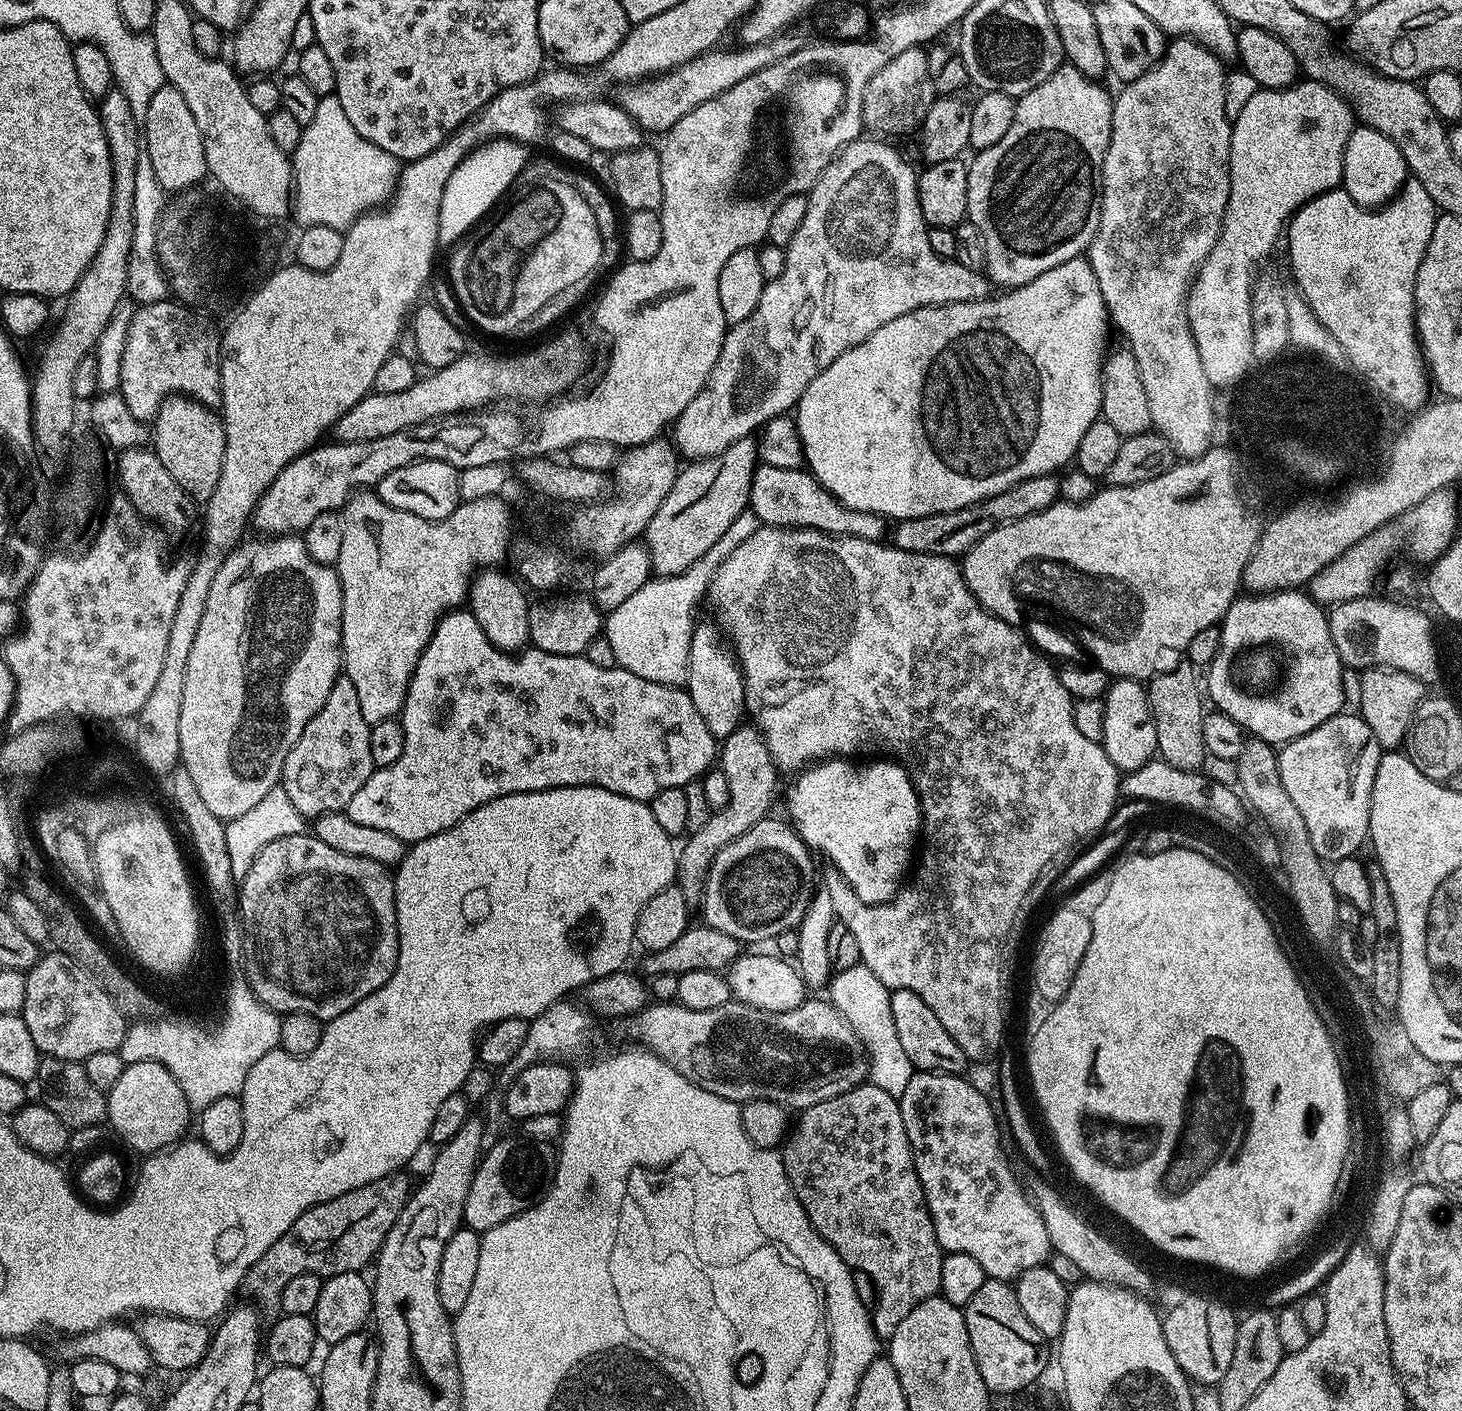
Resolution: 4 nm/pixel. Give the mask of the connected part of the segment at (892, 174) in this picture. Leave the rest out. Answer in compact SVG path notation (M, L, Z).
M861 138L855 140L853 144L848 144L839 154L835 156L826 166L826 170L818 178L818 182L812 187L811 192L807 193L808 205L806 206L806 218L802 218L802 226L794 234L794 238L784 249L786 254L786 266L782 266L782 274L778 274L773 280L765 283L762 290L762 298L758 298L758 306L754 306L754 314L742 322L731 325L722 342L722 350L718 354L718 362L714 362L714 370L710 370L710 378L706 386L682 410L682 414L674 422L676 436L674 435L674 447L685 461L705 460L738 442L743 436L752 436L757 430L763 428L770 418L783 416L791 413L795 409L796 403L802 398L806 386L830 366L846 350L858 346L874 330L886 326L886 322L894 322L894 318L902 318L902 314L910 314L919 308L933 308L939 304L953 304L954 302L974 302L975 300L987 300L993 295L994 285L983 271L975 272L966 266L962 266L954 258L945 258L934 254L934 249L930 247L928 229L930 227L924 220L922 206L918 202L918 179L917 169L912 169L894 149L891 143L885 142L880 138Z

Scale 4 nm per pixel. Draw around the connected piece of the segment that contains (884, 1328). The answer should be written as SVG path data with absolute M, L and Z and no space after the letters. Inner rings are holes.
M865 1082L854 1090L846 1090L846 1094L838 1094L838 1098L826 1098L826 1102L803 1109L799 1116L800 1121L797 1124L795 1121L782 1145L786 1178L814 1231L834 1246L849 1268L861 1277L868 1276L876 1287L876 1305L873 1303L870 1308L872 1325L877 1336L891 1338L914 1306L939 1293L945 1257L934 1234L934 1222L914 1166L900 1101L886 1094L886 1090Z

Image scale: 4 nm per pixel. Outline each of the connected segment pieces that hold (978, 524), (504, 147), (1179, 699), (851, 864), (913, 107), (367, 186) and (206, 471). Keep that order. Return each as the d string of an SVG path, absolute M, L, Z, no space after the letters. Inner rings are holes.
M1047 472L1034 478L1026 478L998 494L985 500L974 502L970 506L962 506L962 510L950 510L942 514L926 514L922 518L901 520L895 525L891 543L902 550L910 550L916 554L934 554L935 556L963 557L990 530L1003 524L1014 522L1018 518L1026 518L1030 514L1038 514L1060 500L1060 476Z
M491 140L469 154L450 174L450 182L442 190L442 204L438 210L437 245L448 250L460 243L515 184L521 172L529 167L529 149L519 140Z
M1182 660L1177 663L1175 668L1168 669L1165 672L1156 673L1156 675L1154 675L1149 680L1146 686L1148 689L1148 701L1150 702L1151 714L1152 717L1154 718L1155 730L1157 731L1157 739L1158 739L1158 742L1156 743L1157 753L1159 754L1159 757L1162 760L1169 762L1170 765L1177 767L1178 770L1182 770L1183 772L1199 771L1203 767L1204 760L1207 756L1207 752L1205 750L1205 743L1202 739L1202 722L1204 721L1204 713L1206 710L1205 707L1202 706L1202 702L1204 703L1204 696L1202 693L1201 685L1200 688L1198 686L1198 680L1196 678L1196 675L1198 674L1195 665L1189 663L1187 660Z
M825 758L803 769L793 780L796 781L788 792L788 812L804 843L813 853L821 852L829 860L827 863L840 871L862 902L884 904L891 900L913 867L918 837L922 832L920 799L903 764L891 758L876 758L871 762Z
M920 46L902 50L902 54L886 62L882 70L873 74L866 86L866 94L862 98L862 118L864 127L869 133L892 138L888 136L915 133L923 124L926 110L930 110L932 101L938 95L931 84L930 71L927 70L927 56L927 51Z
M335 93L321 96L314 119L304 127L302 138L291 157L293 191L292 210L302 222L301 225L333 226L334 229L345 231L360 215L381 207L394 193L399 180L400 162L386 150L378 148L366 141L354 129L346 112L338 102Z
M169 398L156 414L150 428L150 444L162 458L162 466L170 470L174 482L197 502L206 502L218 486L222 474L222 458L226 450L223 419L213 409L197 404L191 398Z

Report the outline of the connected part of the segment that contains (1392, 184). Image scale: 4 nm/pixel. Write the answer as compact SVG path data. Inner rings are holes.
M1357 126L1352 129L1344 151L1342 188L1350 194L1350 198L1354 198L1354 202L1364 208L1379 208L1399 192L1409 176L1406 158L1402 158L1402 150L1394 146L1390 137L1373 128Z

